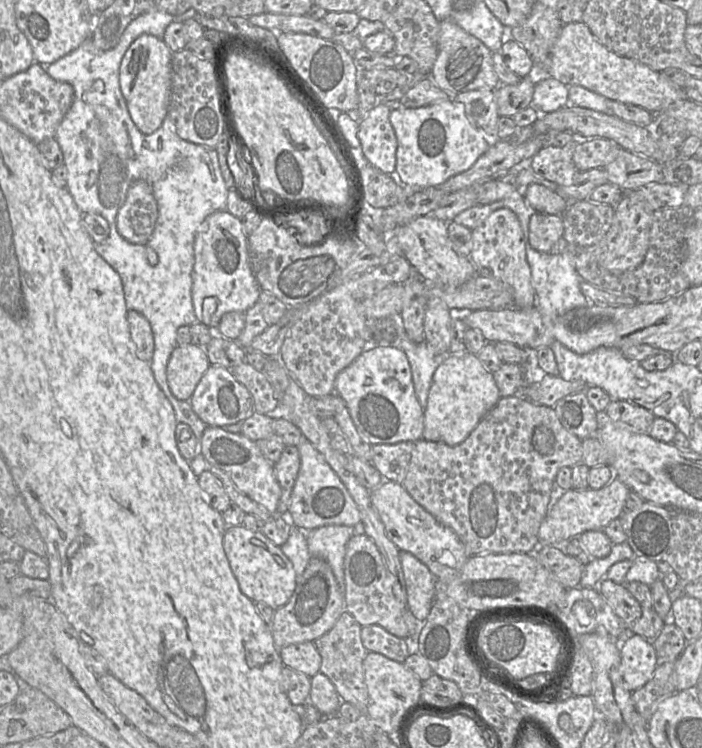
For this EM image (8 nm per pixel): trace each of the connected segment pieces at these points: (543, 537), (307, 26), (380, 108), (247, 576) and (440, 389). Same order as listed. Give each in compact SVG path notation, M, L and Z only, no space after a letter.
M616 477L600 489L559 491L540 525L539 546L563 545L586 531L603 530L612 520L621 517L630 491L629 487Z
M264 12L248 17L251 24L266 28L273 33L305 33L326 40L332 40L335 31L323 20L305 16L294 16Z
M378 102L358 125L363 156L386 174L393 174L396 165L397 138L390 123L391 109L391 105Z
M242 525L226 527L223 548L239 588L246 597L253 602L263 602L274 610L284 606L290 600L296 588L296 574L293 565L281 548L262 532L253 532Z
M469 352L449 354L433 376L424 410L422 438L449 446L462 443L500 398L493 373L483 366L477 355Z

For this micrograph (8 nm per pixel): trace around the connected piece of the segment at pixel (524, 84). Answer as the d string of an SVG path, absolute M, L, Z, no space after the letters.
M525 77L514 85L500 84L495 89L495 98L500 116L512 117L532 105L535 83Z

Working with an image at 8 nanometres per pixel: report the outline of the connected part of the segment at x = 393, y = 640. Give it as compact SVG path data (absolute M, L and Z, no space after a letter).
M379 625L362 627L361 640L368 652L380 653L399 663L403 663L410 654L417 653L410 641L389 633Z

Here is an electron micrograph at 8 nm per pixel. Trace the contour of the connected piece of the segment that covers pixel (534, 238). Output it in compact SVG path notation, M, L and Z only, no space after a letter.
M533 212L529 222L529 243L533 249L550 253L554 244L563 237L562 215Z

